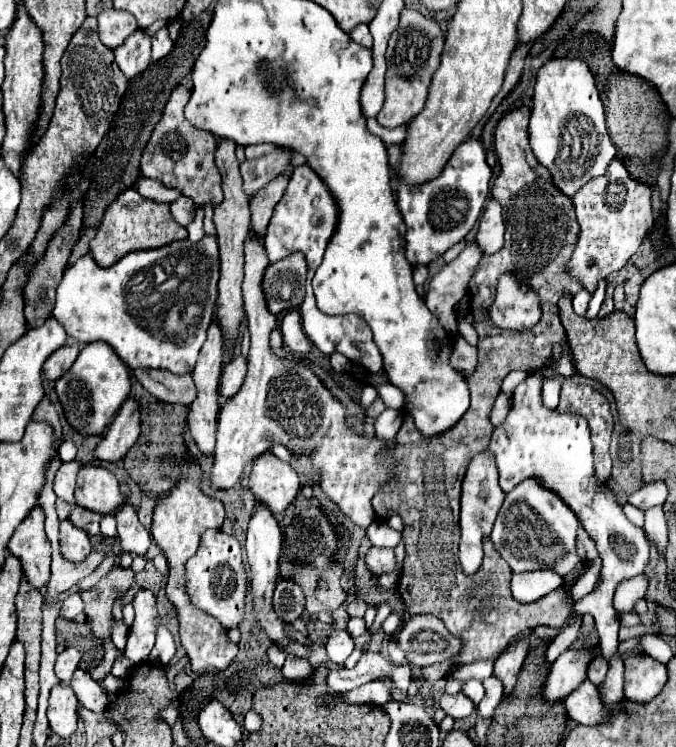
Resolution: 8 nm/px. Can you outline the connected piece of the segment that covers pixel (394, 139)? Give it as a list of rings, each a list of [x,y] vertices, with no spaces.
[[[372,117],[372,119],[368,119],[368,131],[374,133],[374,135],[378,135],[378,137],[386,143],[386,147],[388,147],[390,143],[400,143],[400,141],[404,141],[404,135],[406,135],[406,131],[408,131],[408,125],[400,125],[398,129],[386,129],[384,125],[378,125],[376,119]]]

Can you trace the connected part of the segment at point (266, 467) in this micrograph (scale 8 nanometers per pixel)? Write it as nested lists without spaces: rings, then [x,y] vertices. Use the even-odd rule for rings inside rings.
[[[272,451],[262,453],[254,461],[248,489],[254,501],[264,503],[274,515],[280,515],[294,501],[300,487],[298,473],[282,463]]]

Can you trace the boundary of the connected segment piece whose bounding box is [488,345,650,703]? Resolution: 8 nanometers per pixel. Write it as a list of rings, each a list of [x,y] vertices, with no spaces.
[[[554,345],[552,359],[548,359],[540,371],[530,373],[528,379],[514,389],[512,409],[506,421],[494,429],[488,449],[496,457],[498,471],[500,471],[500,487],[504,493],[510,493],[522,479],[538,475],[544,481],[544,485],[556,491],[566,501],[566,505],[582,519],[582,525],[586,527],[590,537],[596,541],[596,549],[602,557],[600,581],[592,593],[588,593],[584,599],[576,603],[574,609],[576,613],[582,613],[582,615],[590,613],[596,621],[602,655],[610,659],[608,675],[604,683],[598,687],[600,697],[604,697],[606,703],[618,703],[624,699],[624,693],[622,693],[624,665],[622,665],[622,659],[616,655],[620,617],[612,607],[612,597],[616,587],[624,579],[644,575],[644,569],[650,561],[650,541],[646,539],[644,529],[630,525],[630,521],[626,519],[622,507],[616,503],[616,497],[610,493],[610,489],[604,489],[594,479],[592,443],[590,443],[590,431],[588,431],[586,419],[572,413],[560,415],[558,411],[550,411],[540,403],[542,371],[547,370],[550,363],[554,359],[559,359],[561,354],[561,347]]]

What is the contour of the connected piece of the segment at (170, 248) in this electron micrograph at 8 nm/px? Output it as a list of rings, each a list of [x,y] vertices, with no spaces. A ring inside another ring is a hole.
[[[206,235],[202,241],[198,243],[192,243],[188,239],[184,241],[174,241],[170,245],[164,245],[164,247],[158,247],[158,249],[150,249],[150,251],[132,251],[128,253],[126,257],[122,257],[118,263],[114,263],[112,267],[104,269],[104,267],[98,267],[96,261],[92,259],[90,253],[86,253],[84,257],[80,257],[74,265],[70,265],[66,271],[64,271],[64,277],[56,289],[56,305],[54,305],[54,317],[60,325],[64,325],[66,333],[70,337],[74,337],[76,341],[80,343],[94,343],[94,341],[104,341],[108,343],[116,355],[132,369],[136,367],[152,367],[152,369],[168,369],[170,373],[176,373],[176,375],[184,375],[184,373],[190,373],[196,365],[196,359],[198,359],[198,353],[200,353],[200,347],[206,339],[206,329],[214,317],[214,309],[216,309],[216,283],[218,283],[218,269],[220,269],[220,255],[218,255],[218,239],[214,235]],[[168,257],[184,257],[184,273],[174,267],[172,261],[166,261]],[[154,265],[172,265],[170,277],[176,277],[178,279],[178,287],[176,291],[180,289],[180,293],[184,291],[182,285],[180,285],[180,279],[188,281],[190,275],[194,277],[194,269],[196,269],[196,279],[204,279],[204,287],[202,283],[198,281],[196,283],[196,305],[182,305],[182,309],[178,307],[178,321],[172,323],[172,325],[166,325],[168,319],[166,315],[160,315],[162,311],[162,301],[154,301],[154,295],[144,295],[144,289],[146,289],[146,273],[150,269],[152,273],[152,267]]]

